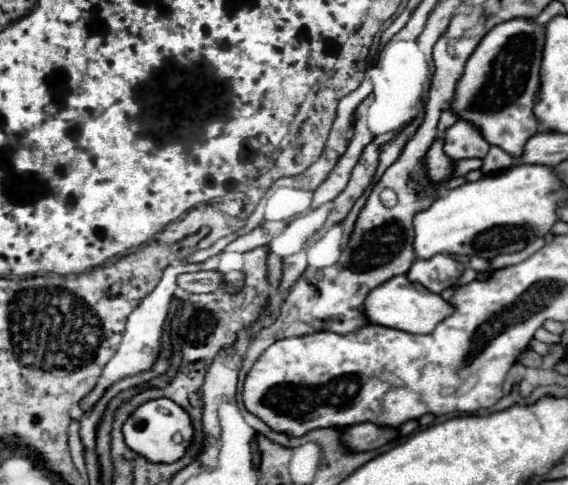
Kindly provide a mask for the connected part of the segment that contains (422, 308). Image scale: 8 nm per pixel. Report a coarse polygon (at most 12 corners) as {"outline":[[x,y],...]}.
{"outline":[[407,276],[365,300],[371,324],[431,334],[451,304]]}

